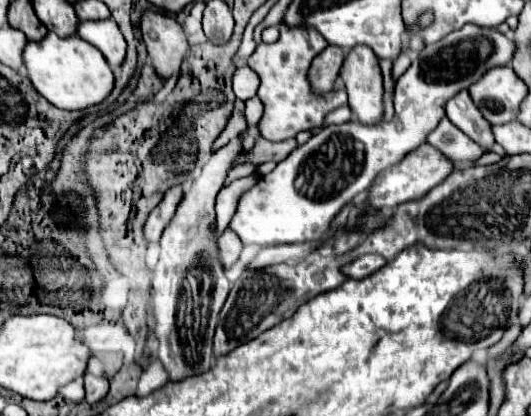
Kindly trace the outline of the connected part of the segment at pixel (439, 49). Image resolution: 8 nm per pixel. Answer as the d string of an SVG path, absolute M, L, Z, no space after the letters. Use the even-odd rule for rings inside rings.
M464 25L438 43L426 45L414 55L408 71L396 81L396 113L392 121L378 121L374 125L348 121L320 129L308 143L296 147L284 161L280 161L274 171L260 177L250 191L240 195L228 227L244 245L270 247L320 241L342 207L362 195L378 177L380 169L398 163L400 157L426 141L426 135L438 125L440 117L444 117L444 105L450 97L480 79L488 69L508 65L512 53L514 43L508 37L496 29L484 29L478 25Z

